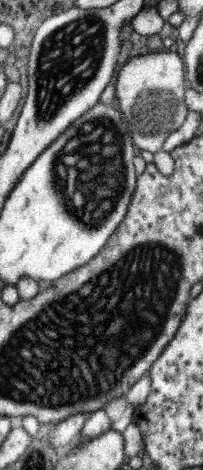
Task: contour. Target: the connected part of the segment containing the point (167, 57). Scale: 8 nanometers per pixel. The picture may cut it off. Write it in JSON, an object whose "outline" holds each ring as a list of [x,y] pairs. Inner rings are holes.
{"outline":[[[166,50],[128,59],[117,73],[114,97],[119,99],[119,112],[128,125],[133,145],[151,153],[162,149],[168,134],[180,129],[186,121],[187,88],[186,68],[177,53]]]}

